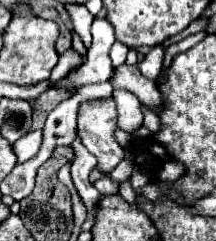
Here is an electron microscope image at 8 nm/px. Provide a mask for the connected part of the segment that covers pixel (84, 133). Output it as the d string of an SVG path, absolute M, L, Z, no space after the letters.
M112 98L88 100L78 110L78 134L82 144L98 158L98 170L108 176L122 160L124 148L114 140L116 106Z

